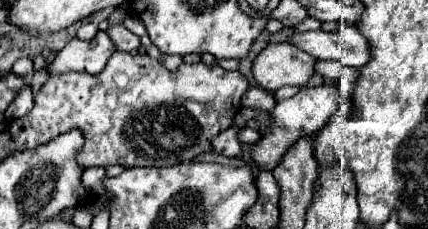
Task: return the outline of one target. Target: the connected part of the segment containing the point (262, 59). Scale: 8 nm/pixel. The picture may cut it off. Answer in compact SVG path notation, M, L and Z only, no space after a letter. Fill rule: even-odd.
M268 44L254 60L252 74L266 88L276 92L282 86L306 86L312 78L318 58L298 50L294 44Z

